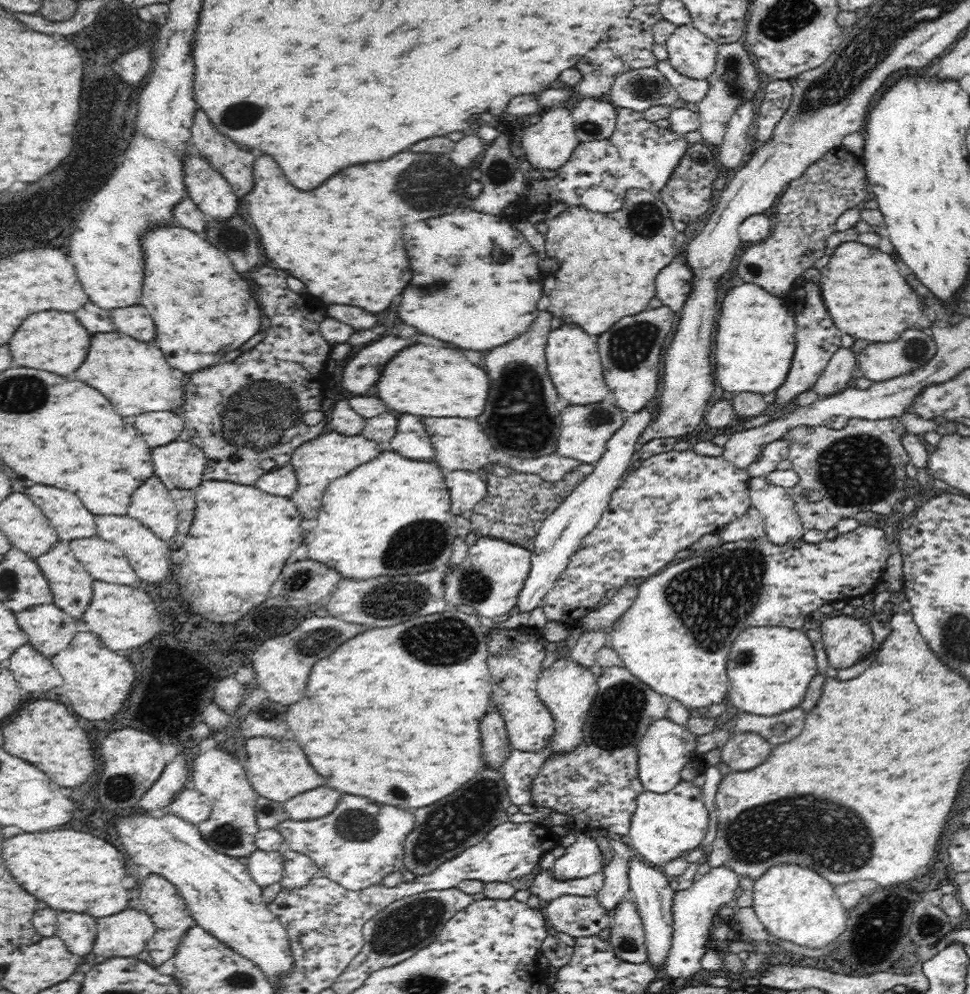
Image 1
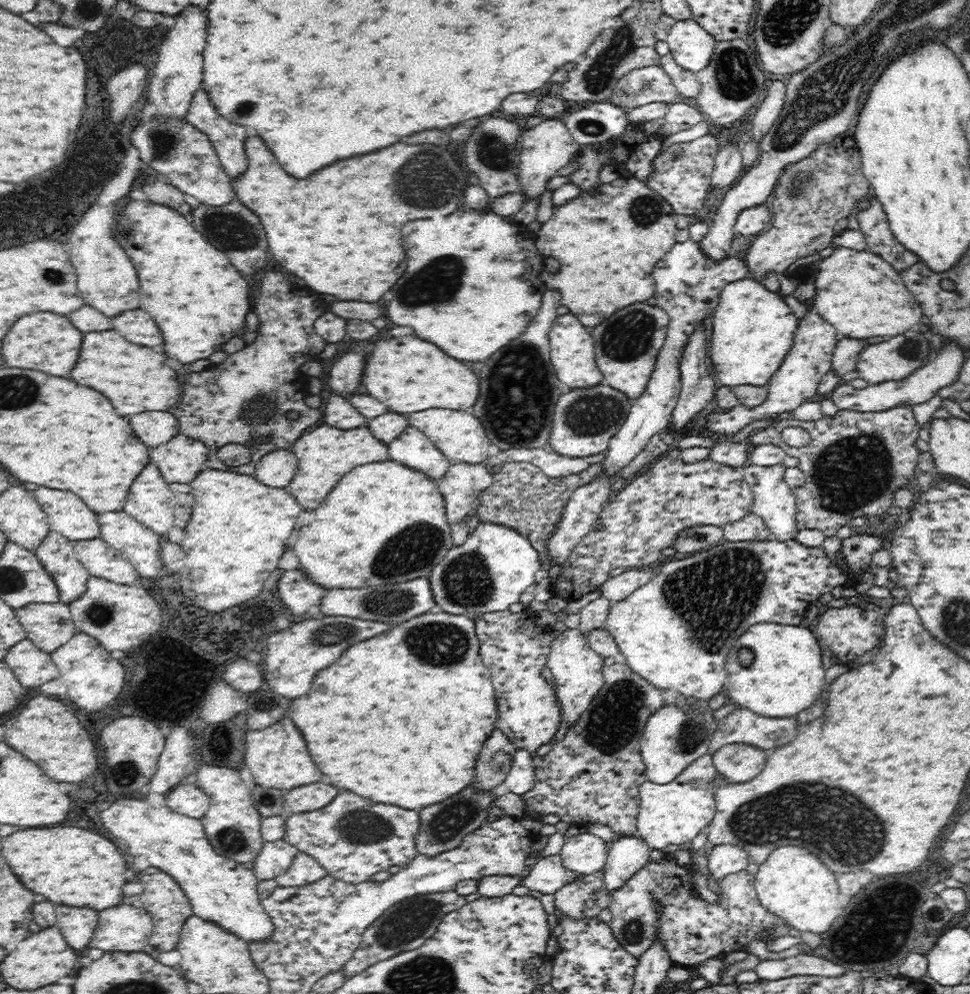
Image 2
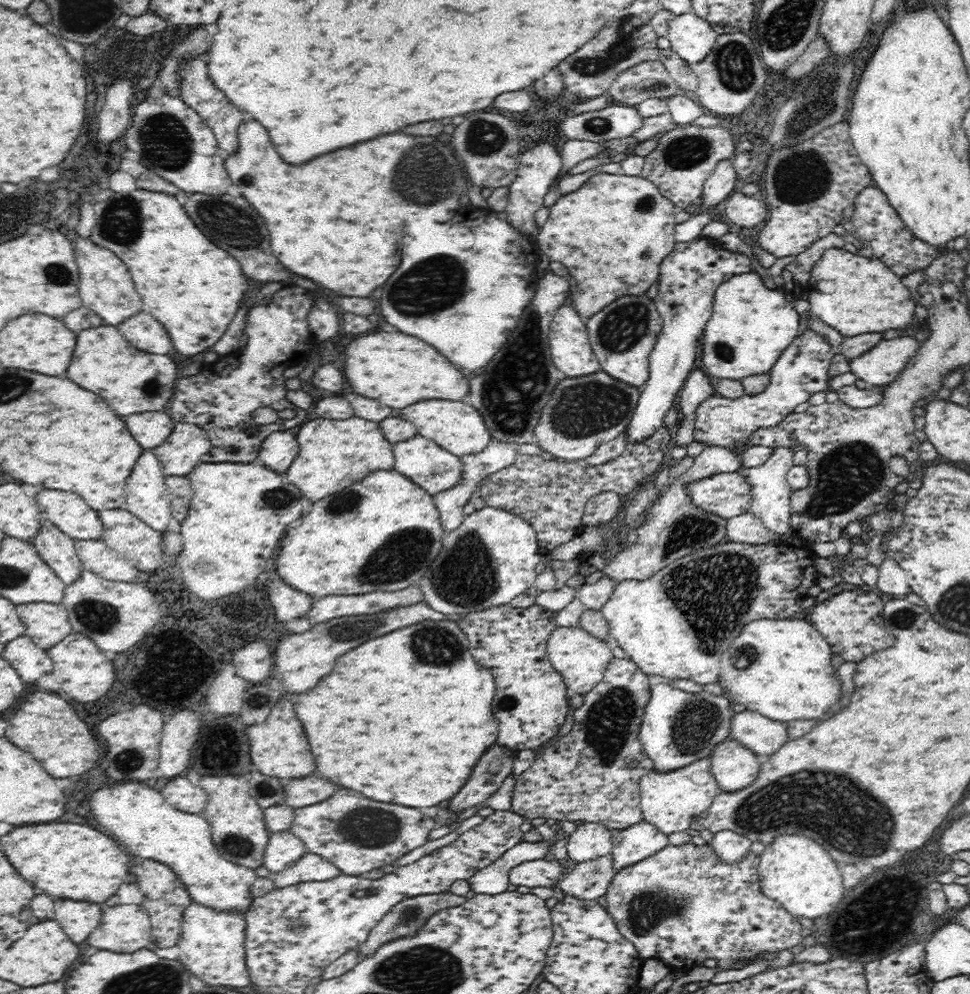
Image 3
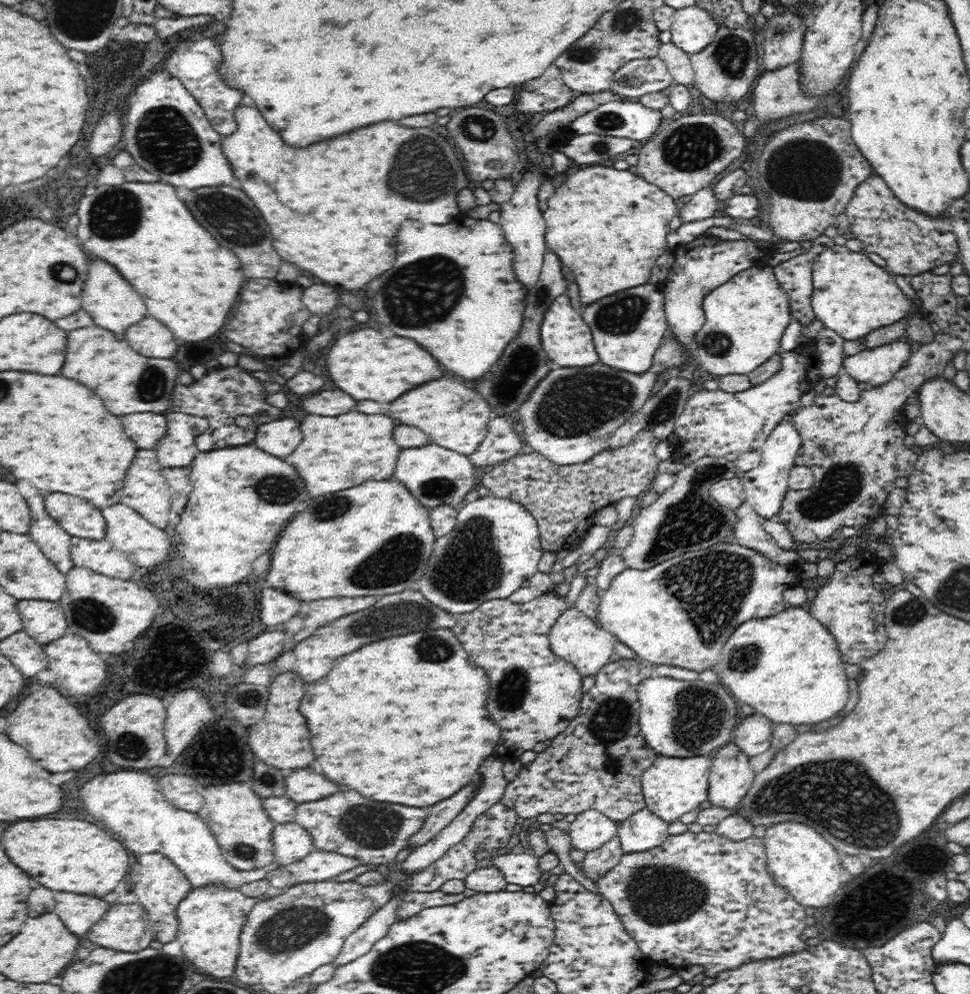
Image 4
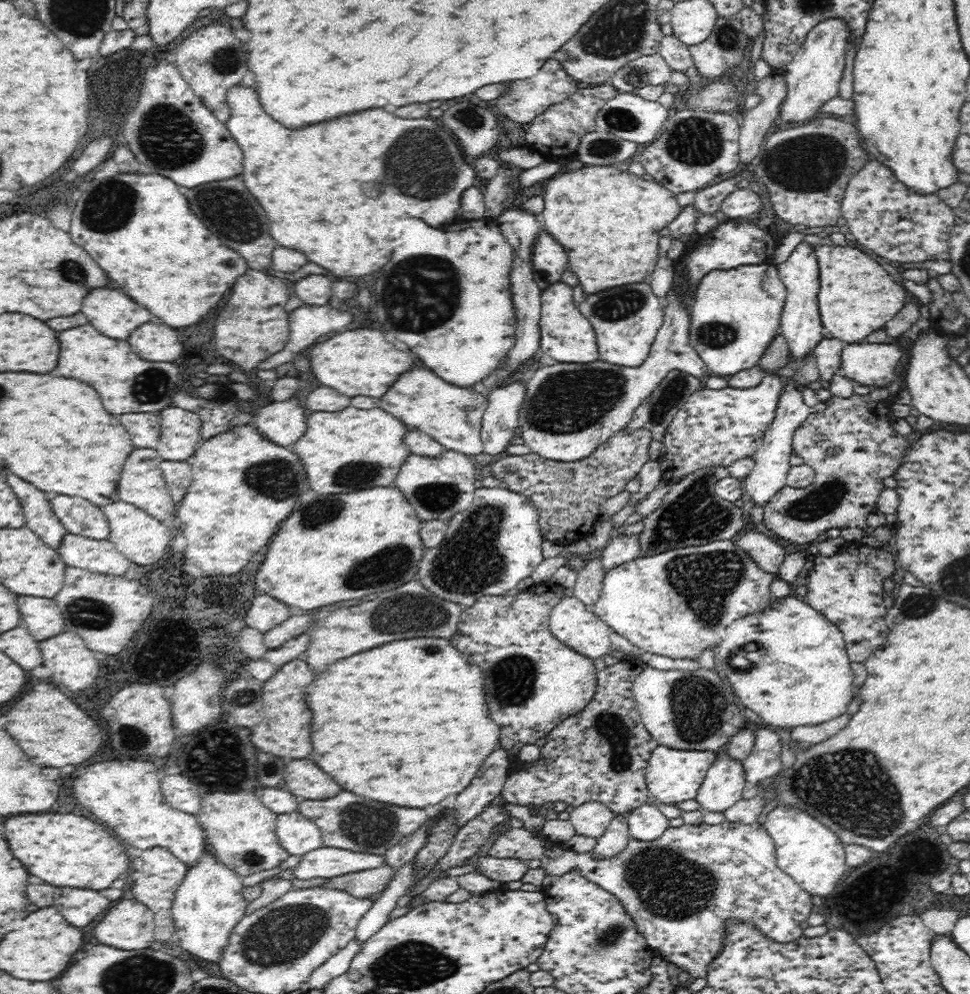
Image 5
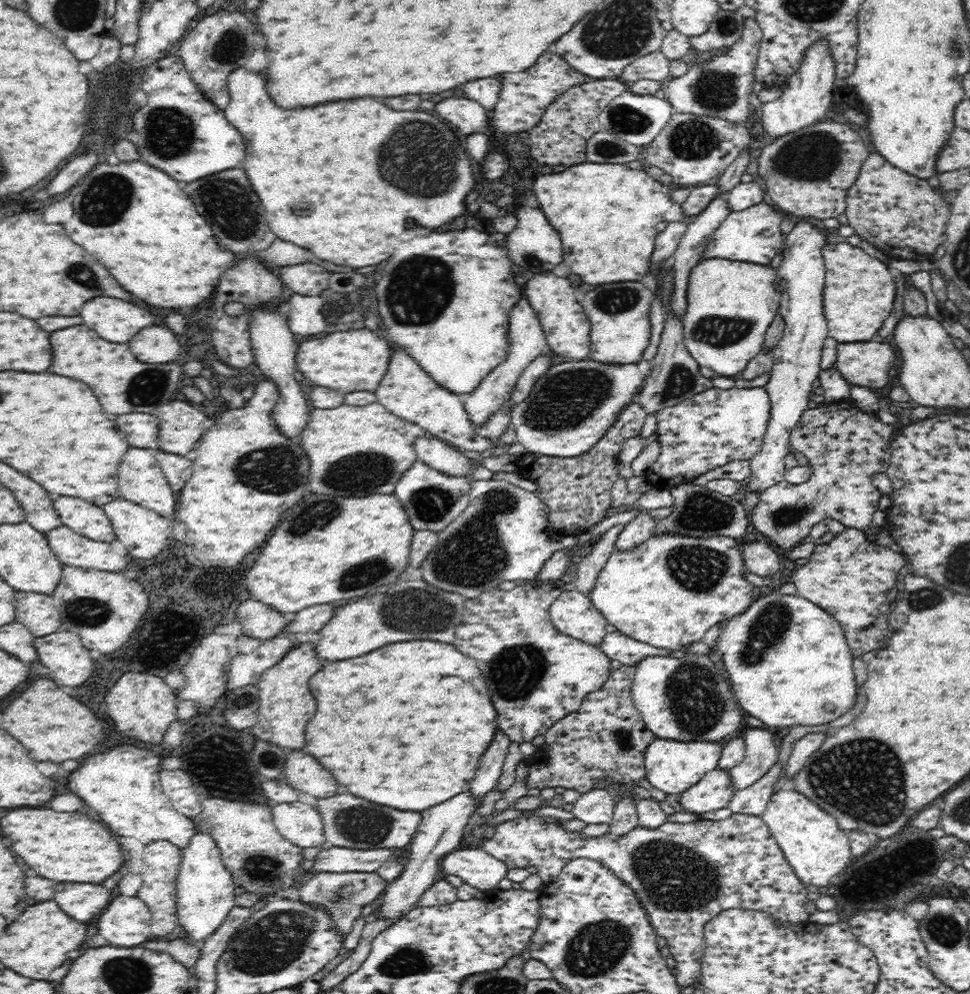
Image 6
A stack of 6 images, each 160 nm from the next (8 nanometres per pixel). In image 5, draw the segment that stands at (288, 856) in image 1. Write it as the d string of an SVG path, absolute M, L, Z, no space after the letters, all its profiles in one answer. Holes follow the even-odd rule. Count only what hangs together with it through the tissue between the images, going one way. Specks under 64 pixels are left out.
M322 847L307 852L292 870L294 876L300 880L332 879L343 874L378 868L383 863L384 858L380 855Z

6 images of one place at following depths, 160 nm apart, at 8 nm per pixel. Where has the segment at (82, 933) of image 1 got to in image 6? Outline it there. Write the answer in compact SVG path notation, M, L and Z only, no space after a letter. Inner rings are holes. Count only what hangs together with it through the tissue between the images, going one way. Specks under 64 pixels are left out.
M58 884L54 900L56 904L74 920L78 922L88 922L102 913L112 902L114 894L110 894L104 886L98 884Z

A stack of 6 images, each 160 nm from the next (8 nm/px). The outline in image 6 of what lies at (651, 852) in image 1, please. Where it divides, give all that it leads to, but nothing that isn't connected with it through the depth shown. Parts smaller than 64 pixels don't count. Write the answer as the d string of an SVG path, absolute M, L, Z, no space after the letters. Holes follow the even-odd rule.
M657 738L652 744L650 744L645 752L645 778L652 785L652 788L662 790L666 795L674 794L675 796L680 796L691 786L694 786L706 774L706 772L718 767L723 745L723 742L690 741L685 743L682 741Z

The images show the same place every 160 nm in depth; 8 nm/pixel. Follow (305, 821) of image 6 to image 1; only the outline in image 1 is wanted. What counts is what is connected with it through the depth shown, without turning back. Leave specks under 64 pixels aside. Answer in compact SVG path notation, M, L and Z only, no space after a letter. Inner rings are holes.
M253 851L249 855L247 869L261 890L282 880L284 859L279 851Z

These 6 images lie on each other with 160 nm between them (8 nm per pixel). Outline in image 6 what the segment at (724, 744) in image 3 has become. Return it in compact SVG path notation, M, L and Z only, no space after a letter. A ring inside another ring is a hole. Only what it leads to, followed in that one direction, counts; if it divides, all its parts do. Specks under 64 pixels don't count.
M716 767L691 786L680 797L680 804L698 816L704 812L728 808L736 788L729 769Z

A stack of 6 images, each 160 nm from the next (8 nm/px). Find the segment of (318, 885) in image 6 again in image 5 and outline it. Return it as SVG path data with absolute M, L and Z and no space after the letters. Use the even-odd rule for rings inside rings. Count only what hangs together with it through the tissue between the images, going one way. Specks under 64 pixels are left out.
M384 862L378 868L335 876L327 886L342 890L356 898L374 898L386 890L394 872L395 869Z

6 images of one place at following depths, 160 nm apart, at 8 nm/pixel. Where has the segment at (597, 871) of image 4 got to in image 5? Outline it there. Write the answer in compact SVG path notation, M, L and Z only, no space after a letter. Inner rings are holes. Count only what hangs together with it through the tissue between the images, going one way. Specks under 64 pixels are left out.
M615 815L604 834L597 838L597 844L590 855L594 859L614 858L626 848L629 840L626 815Z

